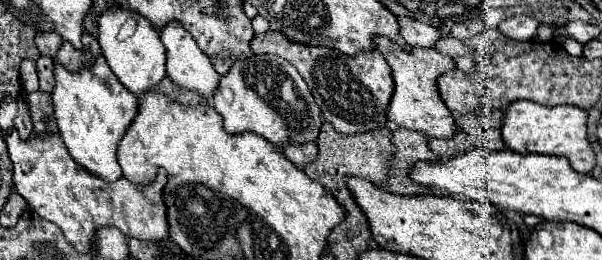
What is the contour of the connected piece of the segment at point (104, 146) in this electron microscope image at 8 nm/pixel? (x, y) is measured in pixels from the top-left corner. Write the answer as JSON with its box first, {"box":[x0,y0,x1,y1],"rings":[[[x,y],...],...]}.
{"box":[51,56,137,182],"rings":[[[99,56],[91,66],[83,66],[79,72],[69,72],[65,66],[55,64],[53,76],[55,88],[51,92],[51,98],[55,120],[69,154],[85,170],[99,174],[107,182],[121,178],[121,168],[117,164],[115,152],[121,136],[137,114],[137,96],[131,94],[115,78],[103,56]]]}

